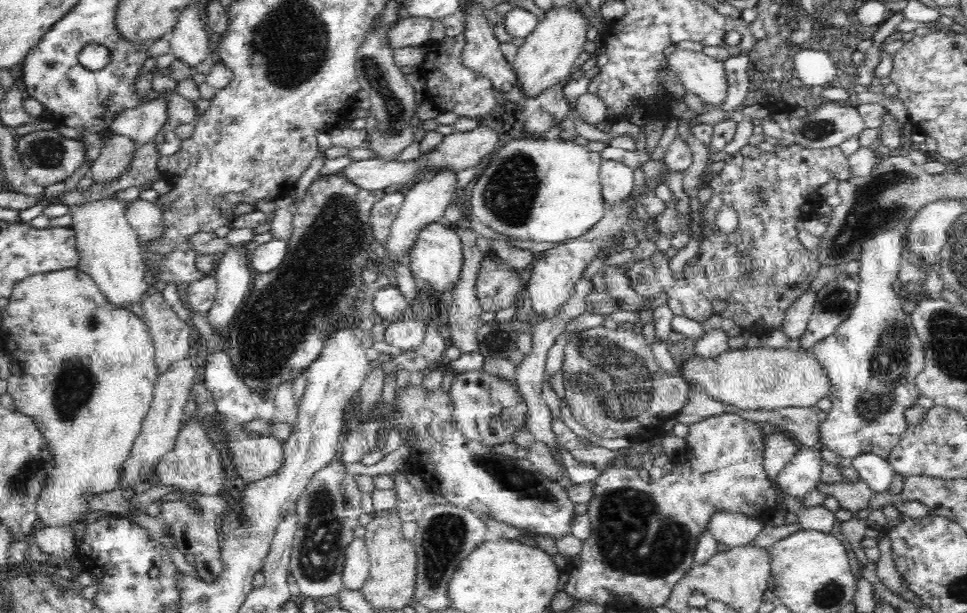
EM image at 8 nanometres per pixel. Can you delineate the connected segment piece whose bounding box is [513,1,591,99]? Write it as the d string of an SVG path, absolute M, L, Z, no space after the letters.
M569 1L564 5L553 4L545 10L544 18L537 23L535 30L530 32L524 44L519 47L513 63L514 73L518 76L520 85L524 87L528 99L566 77L574 66L574 60L585 52L584 44L588 41L587 34L591 24L588 13L584 13L582 6L586 4L580 5L576 1Z

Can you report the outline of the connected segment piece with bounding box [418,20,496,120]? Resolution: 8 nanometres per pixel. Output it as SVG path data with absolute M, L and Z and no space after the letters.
M463 20L462 25L461 34L453 38L445 37L440 44L434 46L434 52L430 54L424 69L421 69L418 74L426 80L426 98L443 112L481 120L495 107L496 99L494 99L491 81L482 74L467 70L461 64L461 51L466 43L466 28L468 28L466 20Z

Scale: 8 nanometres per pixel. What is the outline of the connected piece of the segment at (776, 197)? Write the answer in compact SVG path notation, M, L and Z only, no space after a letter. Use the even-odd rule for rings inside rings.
M795 143L782 148L780 152L763 152L756 146L746 144L737 154L728 157L724 168L710 179L714 195L703 208L706 226L700 226L701 243L696 256L688 260L678 278L670 269L670 258L662 251L657 250L646 260L631 262L624 272L630 289L643 301L665 293L675 316L702 323L716 314L734 320L744 331L757 336L778 329L786 310L810 289L823 265L816 251L810 251L800 243L796 222L814 211L821 200L818 192L820 186L832 180L848 180L848 170L848 158L839 147L816 149ZM720 204L733 206L739 214L738 230L732 234L722 235L712 228L712 210L716 210ZM716 302L726 302L727 308L714 310Z

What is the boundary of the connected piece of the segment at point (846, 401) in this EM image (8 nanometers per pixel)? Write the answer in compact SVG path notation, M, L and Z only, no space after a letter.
M894 224L878 230L864 244L858 262L860 272L855 277L860 284L860 296L853 311L828 338L812 346L813 355L824 363L835 384L832 402L824 422L819 424L821 442L830 450L844 458L853 459L858 454L873 452L886 458L898 440L901 432L909 426L904 420L904 410L915 404L919 394L914 385L914 376L920 372L924 364L924 347L918 335L914 334L910 325L910 315L904 314L903 299L893 289L896 270L901 262L902 234L901 225Z

